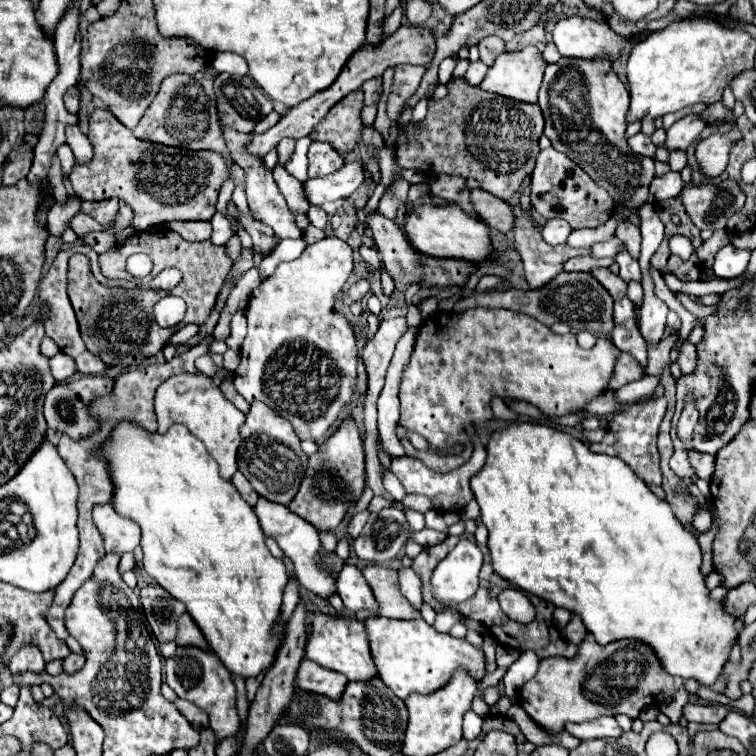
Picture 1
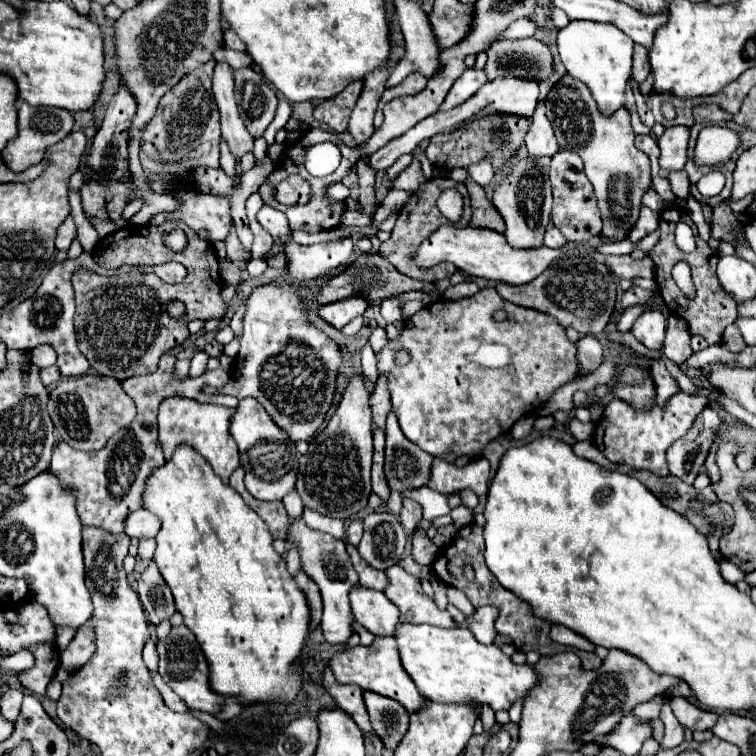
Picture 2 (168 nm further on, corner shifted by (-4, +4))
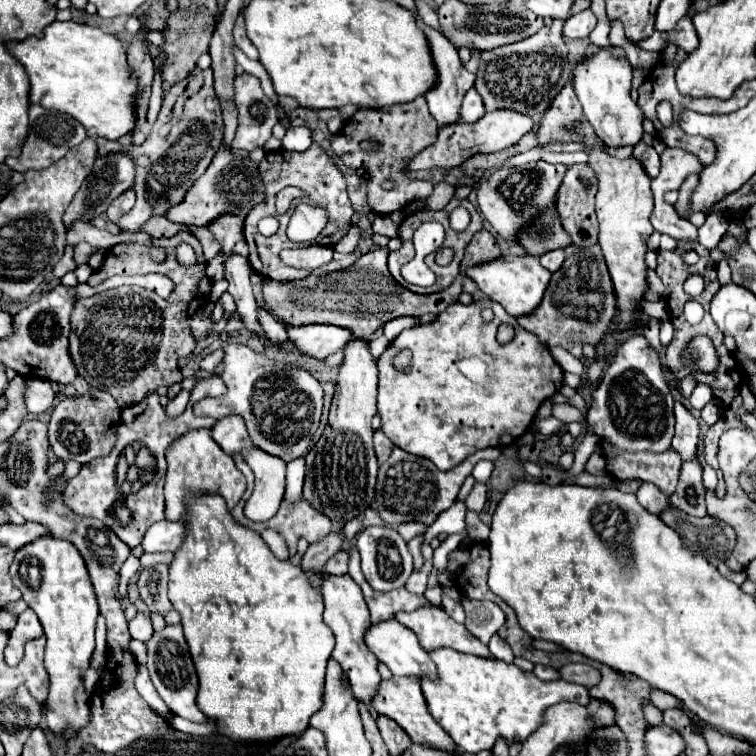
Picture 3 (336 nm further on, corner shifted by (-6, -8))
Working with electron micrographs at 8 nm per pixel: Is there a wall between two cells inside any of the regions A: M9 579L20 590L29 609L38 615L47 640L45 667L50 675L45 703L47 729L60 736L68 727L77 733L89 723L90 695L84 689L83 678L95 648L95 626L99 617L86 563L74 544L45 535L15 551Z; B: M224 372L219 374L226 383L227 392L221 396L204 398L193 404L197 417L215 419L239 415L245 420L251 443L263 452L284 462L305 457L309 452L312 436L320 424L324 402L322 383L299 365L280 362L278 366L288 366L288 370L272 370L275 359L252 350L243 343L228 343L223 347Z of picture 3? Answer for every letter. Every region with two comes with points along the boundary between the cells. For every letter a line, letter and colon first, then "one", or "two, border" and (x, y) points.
A: one
B: one

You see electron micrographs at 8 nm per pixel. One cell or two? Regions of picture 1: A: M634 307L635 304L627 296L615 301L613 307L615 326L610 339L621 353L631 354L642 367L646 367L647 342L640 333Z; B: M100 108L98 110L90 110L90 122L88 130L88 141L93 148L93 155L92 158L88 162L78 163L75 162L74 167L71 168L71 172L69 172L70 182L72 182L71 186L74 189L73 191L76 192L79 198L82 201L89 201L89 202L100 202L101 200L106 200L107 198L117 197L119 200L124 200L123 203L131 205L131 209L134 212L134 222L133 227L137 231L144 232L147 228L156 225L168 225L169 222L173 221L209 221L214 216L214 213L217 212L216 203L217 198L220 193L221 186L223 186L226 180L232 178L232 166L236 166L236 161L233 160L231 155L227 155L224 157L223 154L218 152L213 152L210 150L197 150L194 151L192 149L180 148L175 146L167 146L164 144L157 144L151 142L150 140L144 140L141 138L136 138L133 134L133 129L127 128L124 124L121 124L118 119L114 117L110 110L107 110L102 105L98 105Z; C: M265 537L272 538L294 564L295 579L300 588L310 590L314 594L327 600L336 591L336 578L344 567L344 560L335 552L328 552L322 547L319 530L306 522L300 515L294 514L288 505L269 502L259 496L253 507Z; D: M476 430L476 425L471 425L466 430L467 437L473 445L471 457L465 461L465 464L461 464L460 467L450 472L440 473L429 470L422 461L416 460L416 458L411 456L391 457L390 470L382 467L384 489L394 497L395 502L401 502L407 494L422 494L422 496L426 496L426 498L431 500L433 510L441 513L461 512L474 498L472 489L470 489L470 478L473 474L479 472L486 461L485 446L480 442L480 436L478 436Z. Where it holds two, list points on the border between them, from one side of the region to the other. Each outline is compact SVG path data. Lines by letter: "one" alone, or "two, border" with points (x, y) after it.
A: one
B: one
C: one
D: two, border (390, 469), (404, 488), (406, 494)

